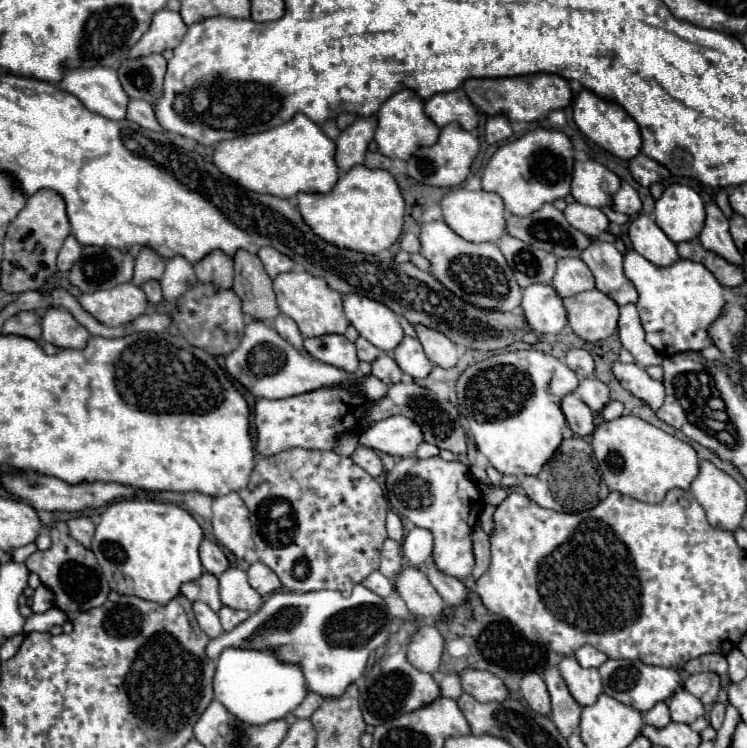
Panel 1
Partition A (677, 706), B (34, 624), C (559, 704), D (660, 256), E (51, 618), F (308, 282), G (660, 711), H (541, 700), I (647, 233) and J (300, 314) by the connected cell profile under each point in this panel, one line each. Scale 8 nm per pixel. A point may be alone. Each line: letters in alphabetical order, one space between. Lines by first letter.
A
B E
C
D I
F J
G
H

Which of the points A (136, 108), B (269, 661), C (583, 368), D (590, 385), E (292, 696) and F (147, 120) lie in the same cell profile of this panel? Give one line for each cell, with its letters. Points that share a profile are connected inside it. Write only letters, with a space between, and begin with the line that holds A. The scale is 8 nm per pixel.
A F
B E
C
D

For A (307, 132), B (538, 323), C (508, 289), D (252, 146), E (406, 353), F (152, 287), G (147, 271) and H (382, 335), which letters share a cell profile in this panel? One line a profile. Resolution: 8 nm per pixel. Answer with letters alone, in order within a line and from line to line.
A D
B
C
E
F
G
H

